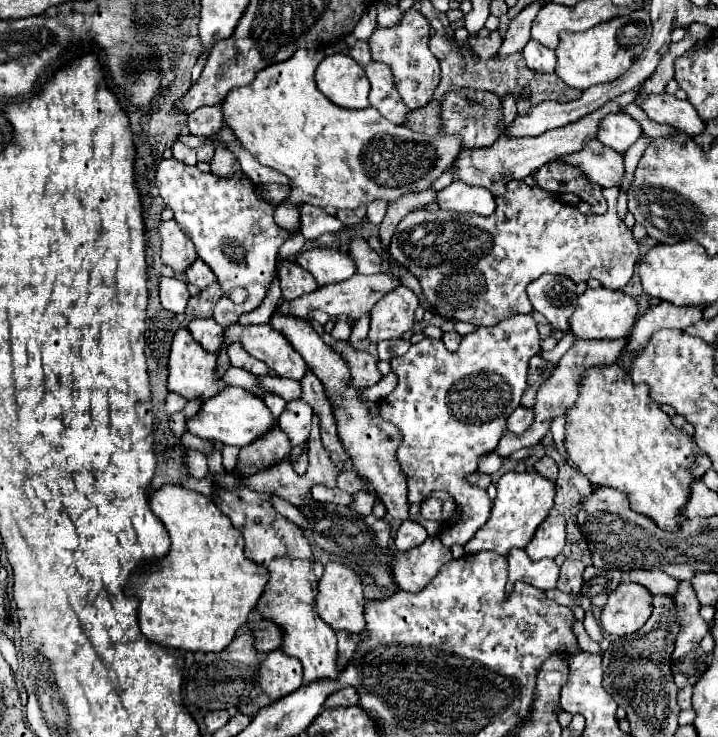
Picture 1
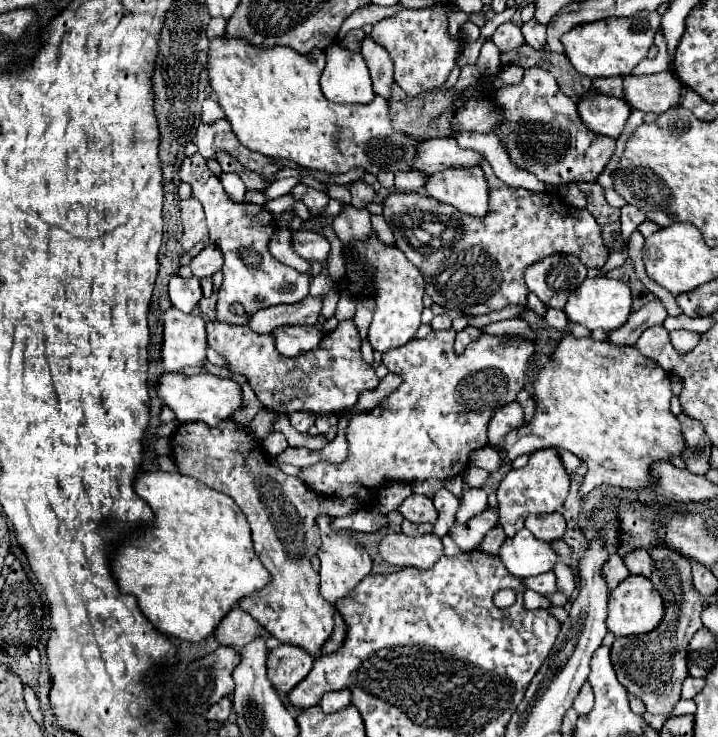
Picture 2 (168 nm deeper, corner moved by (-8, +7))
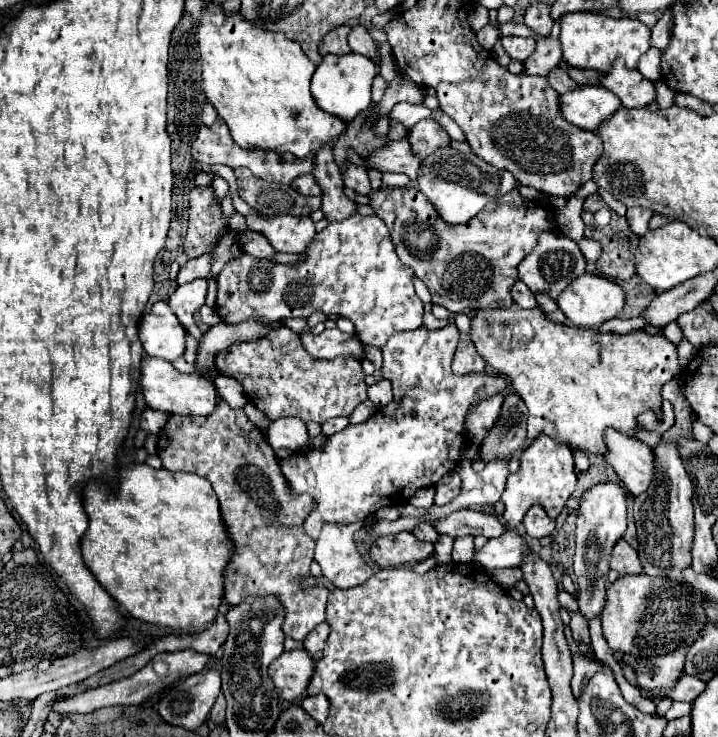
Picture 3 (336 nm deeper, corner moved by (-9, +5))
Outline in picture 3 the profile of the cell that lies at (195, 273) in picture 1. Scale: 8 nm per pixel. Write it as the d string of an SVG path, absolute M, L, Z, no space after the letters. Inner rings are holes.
M207 252L199 258L189 260L185 266L181 266L177 274L177 284L187 284L197 278L209 278L211 276L211 262L213 262L213 252Z

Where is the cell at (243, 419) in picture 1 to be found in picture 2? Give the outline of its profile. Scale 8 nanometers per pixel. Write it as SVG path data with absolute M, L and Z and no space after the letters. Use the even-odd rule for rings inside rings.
M164 372L156 382L156 394L164 402L164 406L168 406L176 414L178 422L202 420L210 426L230 418L242 404L242 390L238 382L224 380L208 372L198 376L184 376L182 372Z

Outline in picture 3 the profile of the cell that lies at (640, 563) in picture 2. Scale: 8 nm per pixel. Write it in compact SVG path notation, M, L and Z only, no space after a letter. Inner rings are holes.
M619 540L611 554L611 568L623 574L643 574L643 564L639 560L639 554L635 548L631 548L625 540Z

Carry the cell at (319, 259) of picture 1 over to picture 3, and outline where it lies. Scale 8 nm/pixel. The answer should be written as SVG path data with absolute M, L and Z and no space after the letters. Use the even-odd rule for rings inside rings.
M247 216L247 228L263 232L277 252L305 254L315 240L315 226L305 216L273 216L269 220L261 216Z

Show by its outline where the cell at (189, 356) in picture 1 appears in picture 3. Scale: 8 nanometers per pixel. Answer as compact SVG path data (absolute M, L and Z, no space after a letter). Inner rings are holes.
M155 302L151 312L143 316L143 320L139 322L139 338L141 338L141 344L145 348L145 352L149 356L155 356L155 358L163 358L167 362L175 362L177 358L183 358L185 356L185 338L187 338L187 330L183 328L183 324L177 322L175 314L171 312L171 308L167 306L167 302Z

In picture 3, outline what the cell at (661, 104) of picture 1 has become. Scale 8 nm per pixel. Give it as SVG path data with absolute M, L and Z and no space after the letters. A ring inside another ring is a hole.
M617 60L611 72L605 74L601 86L611 90L625 108L645 108L657 98L653 80L647 80L639 70L627 70L623 60Z

